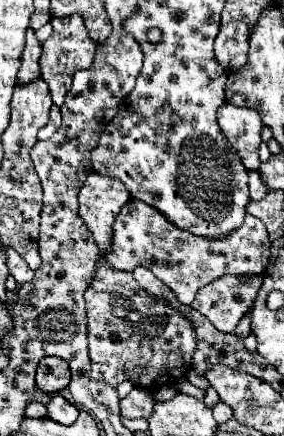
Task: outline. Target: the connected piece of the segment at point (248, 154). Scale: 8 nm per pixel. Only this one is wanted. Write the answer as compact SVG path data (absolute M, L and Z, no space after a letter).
M225 103L217 113L219 127L227 135L233 149L241 155L241 161L247 169L259 167L259 145L261 145L261 117L255 109L237 107Z

